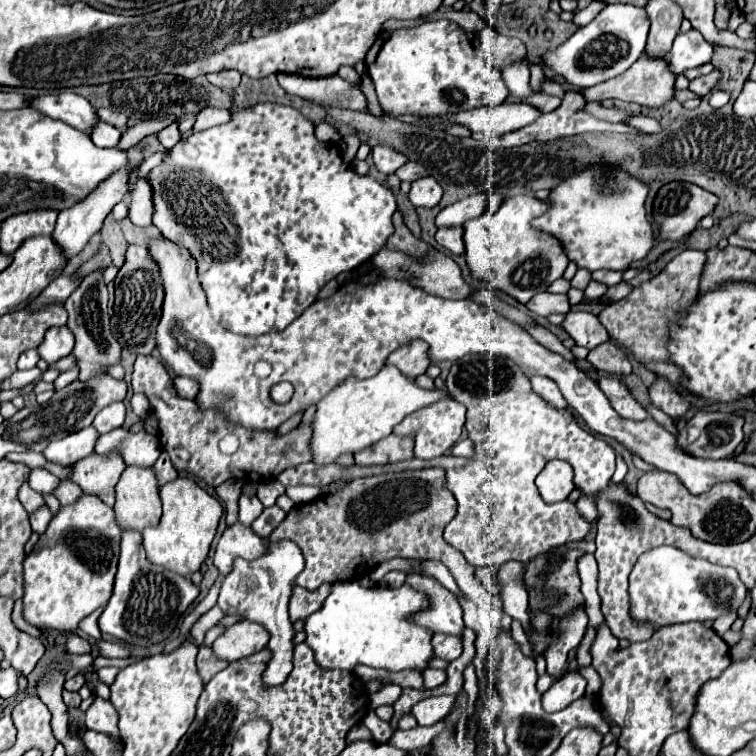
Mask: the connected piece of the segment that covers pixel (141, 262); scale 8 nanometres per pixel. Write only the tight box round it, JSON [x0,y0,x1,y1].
[112,244,164,354]

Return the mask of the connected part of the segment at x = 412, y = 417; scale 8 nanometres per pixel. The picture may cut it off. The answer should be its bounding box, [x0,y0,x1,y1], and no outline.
[394,400,464,458]

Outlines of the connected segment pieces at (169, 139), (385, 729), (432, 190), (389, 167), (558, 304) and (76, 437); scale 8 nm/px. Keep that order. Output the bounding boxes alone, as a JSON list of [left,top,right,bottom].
[[158,124,182,150],[364,710,394,744],[408,176,442,208],[372,146,408,174],[526,292,570,316],[44,426,98,464]]

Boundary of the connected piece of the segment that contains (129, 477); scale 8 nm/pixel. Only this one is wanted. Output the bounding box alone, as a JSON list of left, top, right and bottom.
[114,466,162,528]

